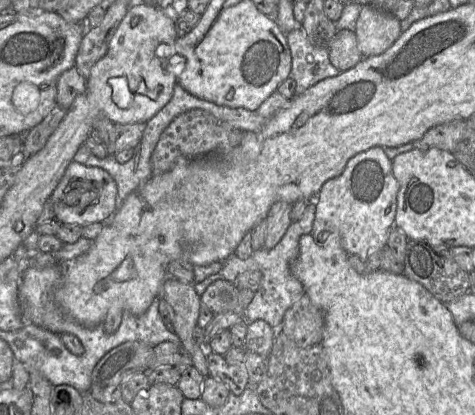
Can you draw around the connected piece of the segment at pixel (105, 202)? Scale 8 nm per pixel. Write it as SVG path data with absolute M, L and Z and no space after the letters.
M72 160L67 166L51 196L55 219L61 224L85 226L93 222L106 222L120 205L117 184L102 168L88 166Z

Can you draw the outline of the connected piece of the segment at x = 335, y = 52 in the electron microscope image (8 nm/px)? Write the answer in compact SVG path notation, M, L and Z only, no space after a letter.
M337 31L329 45L329 59L341 72L353 68L363 59L354 31Z

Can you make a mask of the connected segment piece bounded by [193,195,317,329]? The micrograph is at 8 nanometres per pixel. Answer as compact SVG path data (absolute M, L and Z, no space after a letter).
M317 195L313 199L307 200L307 205L302 217L291 222L281 240L271 249L261 248L253 251L249 258L240 259L233 253L223 261L222 269L208 276L202 282L193 284L194 289L200 297L206 288L216 280L236 281L239 274L248 270L260 270L262 280L259 288L255 291L252 301L249 303L245 311L245 319L248 323L256 320L266 321L272 328L278 329L281 326L285 312L292 307L295 301L304 293L302 283L292 274L291 264L299 254L299 239L304 234L310 234L315 218Z

